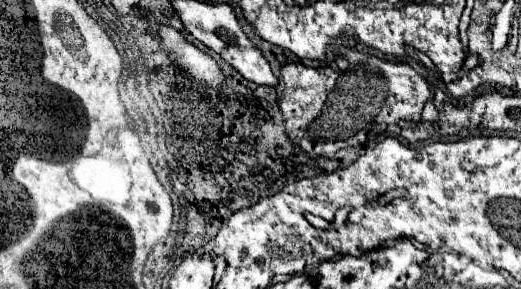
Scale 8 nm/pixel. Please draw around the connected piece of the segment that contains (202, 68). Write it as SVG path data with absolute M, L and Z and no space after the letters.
M161 24L159 38L169 58L187 74L191 74L195 80L201 80L205 84L223 84L223 74L217 62L205 52L197 50L193 44L189 44L177 30Z

